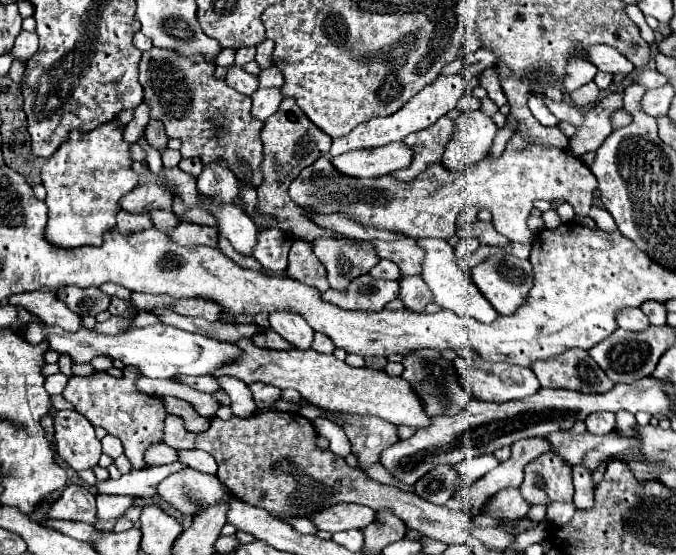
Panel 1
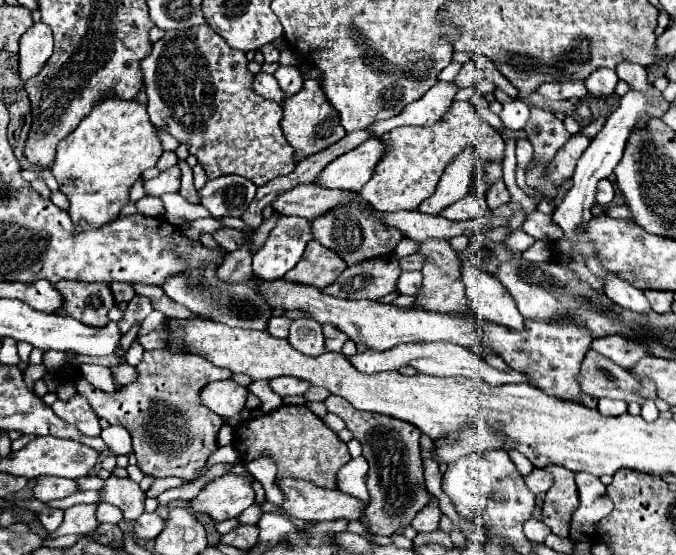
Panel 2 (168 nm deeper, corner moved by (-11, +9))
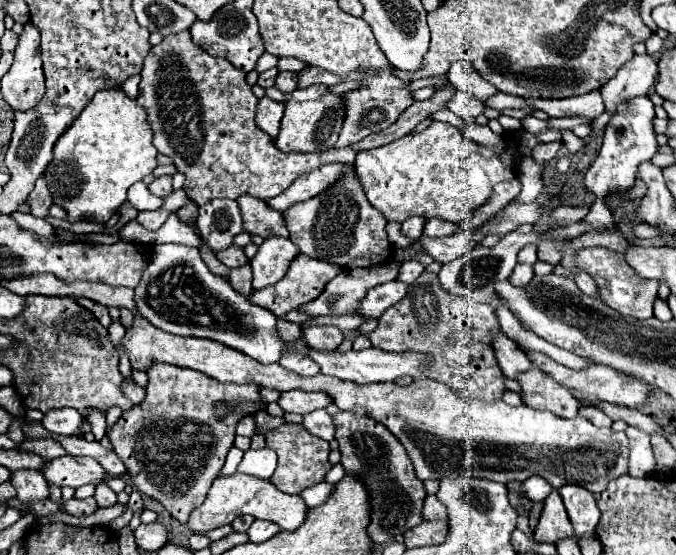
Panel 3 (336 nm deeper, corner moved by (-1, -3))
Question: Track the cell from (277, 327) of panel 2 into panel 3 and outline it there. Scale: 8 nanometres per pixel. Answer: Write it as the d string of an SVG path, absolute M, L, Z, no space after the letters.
M278 320L278 336L282 338L282 340L286 340L286 342L290 342L290 340L296 340L296 338L300 338L300 326L298 324L292 324L292 322L286 322L286 320Z

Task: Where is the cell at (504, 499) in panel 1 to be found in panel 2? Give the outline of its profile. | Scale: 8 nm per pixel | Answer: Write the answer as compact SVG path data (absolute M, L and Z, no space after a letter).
M538 468L530 476L526 476L524 480L526 480L526 486L530 488L532 494L544 494L552 486L552 474L546 470L538 470Z

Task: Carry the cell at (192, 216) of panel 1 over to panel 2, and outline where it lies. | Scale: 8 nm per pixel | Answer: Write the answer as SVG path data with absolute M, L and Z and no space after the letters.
M172 166L172 168L160 172L158 178L144 182L144 188L146 188L146 192L150 196L162 196L166 192L178 192L178 188L180 188L180 176L182 176L180 168Z

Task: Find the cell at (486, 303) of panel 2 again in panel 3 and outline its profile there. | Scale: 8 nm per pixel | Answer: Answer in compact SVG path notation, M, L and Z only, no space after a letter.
M494 332L492 348L494 348L494 354L496 354L500 370L508 378L516 378L518 372L524 372L532 364L526 358L526 354L522 352L522 348L514 340L510 340L504 332Z

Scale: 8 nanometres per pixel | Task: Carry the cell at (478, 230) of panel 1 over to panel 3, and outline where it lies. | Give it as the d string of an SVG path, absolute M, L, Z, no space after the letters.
M430 218L424 226L424 236L450 236L454 232L460 230L460 224L454 224L450 220L442 220L442 218Z

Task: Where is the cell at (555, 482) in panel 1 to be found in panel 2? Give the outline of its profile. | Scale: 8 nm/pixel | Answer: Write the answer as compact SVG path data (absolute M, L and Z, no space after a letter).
M550 464L546 468L554 474L554 484L546 492L546 500L542 506L542 522L552 528L552 532L560 538L568 536L570 516L578 508L578 490L574 482L574 472Z

